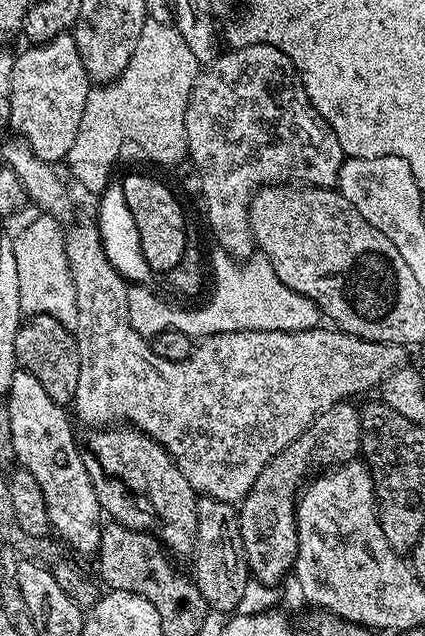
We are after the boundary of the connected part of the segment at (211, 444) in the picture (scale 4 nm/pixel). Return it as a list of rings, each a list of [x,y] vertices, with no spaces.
[[[89,219],[81,225],[72,224],[66,228],[64,234],[64,252],[67,253],[71,281],[75,285],[75,301],[77,302],[77,348],[79,349],[79,389],[75,389],[75,397],[72,406],[77,407],[77,415],[90,428],[96,429],[102,425],[128,424],[144,431],[159,444],[179,465],[179,469],[187,477],[191,489],[198,496],[206,499],[218,499],[234,505],[240,504],[245,495],[252,489],[255,479],[263,472],[264,466],[281,450],[286,449],[291,441],[308,429],[312,422],[324,410],[331,409],[337,403],[352,400],[352,395],[361,395],[364,391],[380,388],[381,382],[395,369],[406,366],[406,348],[400,343],[376,343],[360,339],[340,329],[330,329],[325,325],[318,325],[309,331],[301,332],[227,332],[218,335],[207,336],[193,348],[187,359],[164,359],[153,352],[150,340],[140,335],[131,327],[131,321],[127,315],[127,293],[130,284],[120,275],[108,260],[102,246],[99,228],[96,220]]]

